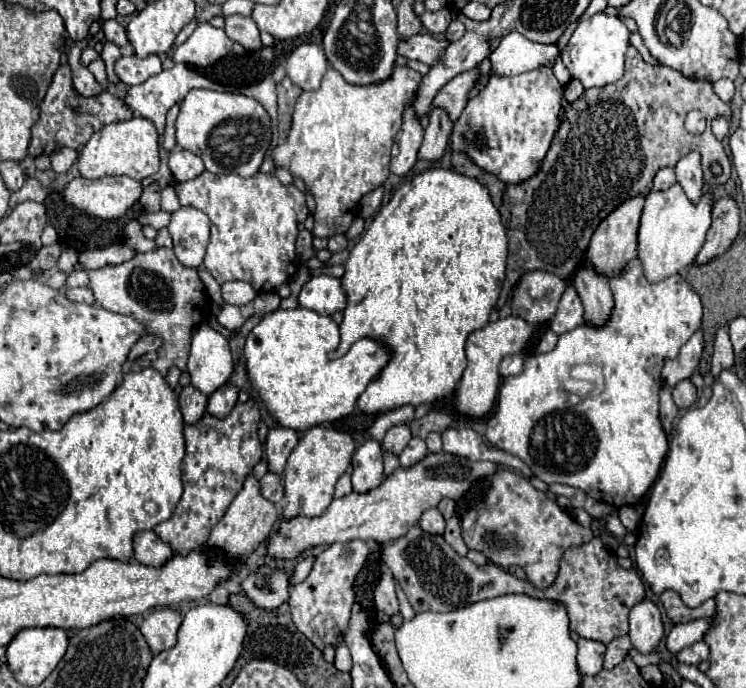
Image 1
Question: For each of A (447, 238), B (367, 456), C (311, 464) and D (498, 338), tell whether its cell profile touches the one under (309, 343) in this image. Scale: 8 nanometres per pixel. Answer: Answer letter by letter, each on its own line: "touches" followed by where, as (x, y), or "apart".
A: touches (349, 349)
B: apart
C: touches (319, 424)
D: apart

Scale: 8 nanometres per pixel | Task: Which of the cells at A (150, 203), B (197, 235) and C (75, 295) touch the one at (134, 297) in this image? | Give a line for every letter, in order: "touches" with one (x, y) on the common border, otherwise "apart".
A: apart
B: touches (181, 263)
C: touches (92, 293)

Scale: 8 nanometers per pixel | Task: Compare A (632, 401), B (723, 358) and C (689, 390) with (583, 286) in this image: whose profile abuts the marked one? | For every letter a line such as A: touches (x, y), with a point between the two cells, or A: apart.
A: touches (611, 309)
B: apart
C: apart

